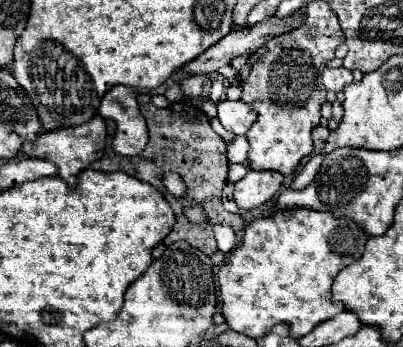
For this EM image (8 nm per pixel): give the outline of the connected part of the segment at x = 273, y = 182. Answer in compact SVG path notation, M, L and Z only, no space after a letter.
M249 169L249 173L235 183L235 193L233 193L235 203L241 209L253 209L253 207L263 205L279 193L283 179L285 177L273 171Z

